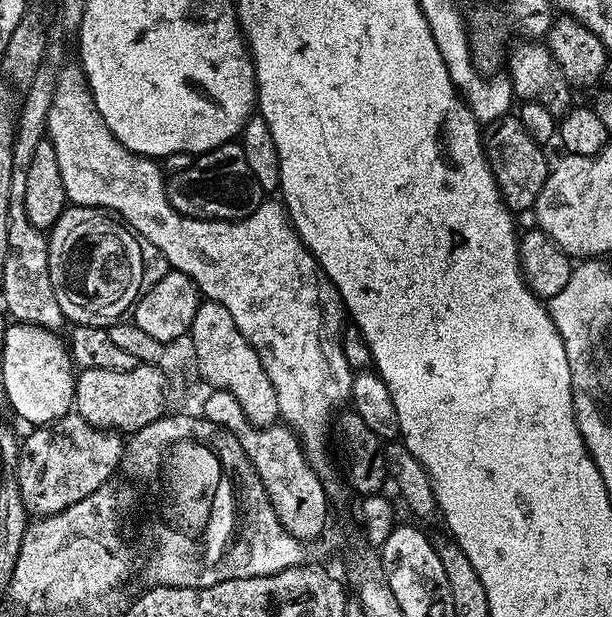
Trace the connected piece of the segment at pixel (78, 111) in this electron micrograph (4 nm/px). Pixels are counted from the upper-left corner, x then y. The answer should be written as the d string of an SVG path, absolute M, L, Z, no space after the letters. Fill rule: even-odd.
M78 68L67 69L58 82L56 96L48 112L46 132L48 141L56 148L56 161L60 163L60 180L64 180L64 192L73 205L97 206L117 216L139 239L155 246L170 261L173 269L191 278L203 299L224 304L224 308L232 312L236 328L240 328L248 344L258 353L260 364L264 364L264 372L268 372L268 380L272 380L272 388L276 388L276 404L281 421L296 431L310 465L319 472L325 472L330 466L326 459L326 429L329 426L331 429L334 406L349 399L355 371L348 360L344 360L342 351L344 307L340 292L290 225L281 201L264 200L256 212L236 222L186 218L176 212L166 195L167 183L164 178L162 182L163 167L155 159L134 154L116 141L100 112L95 110L89 87Z

